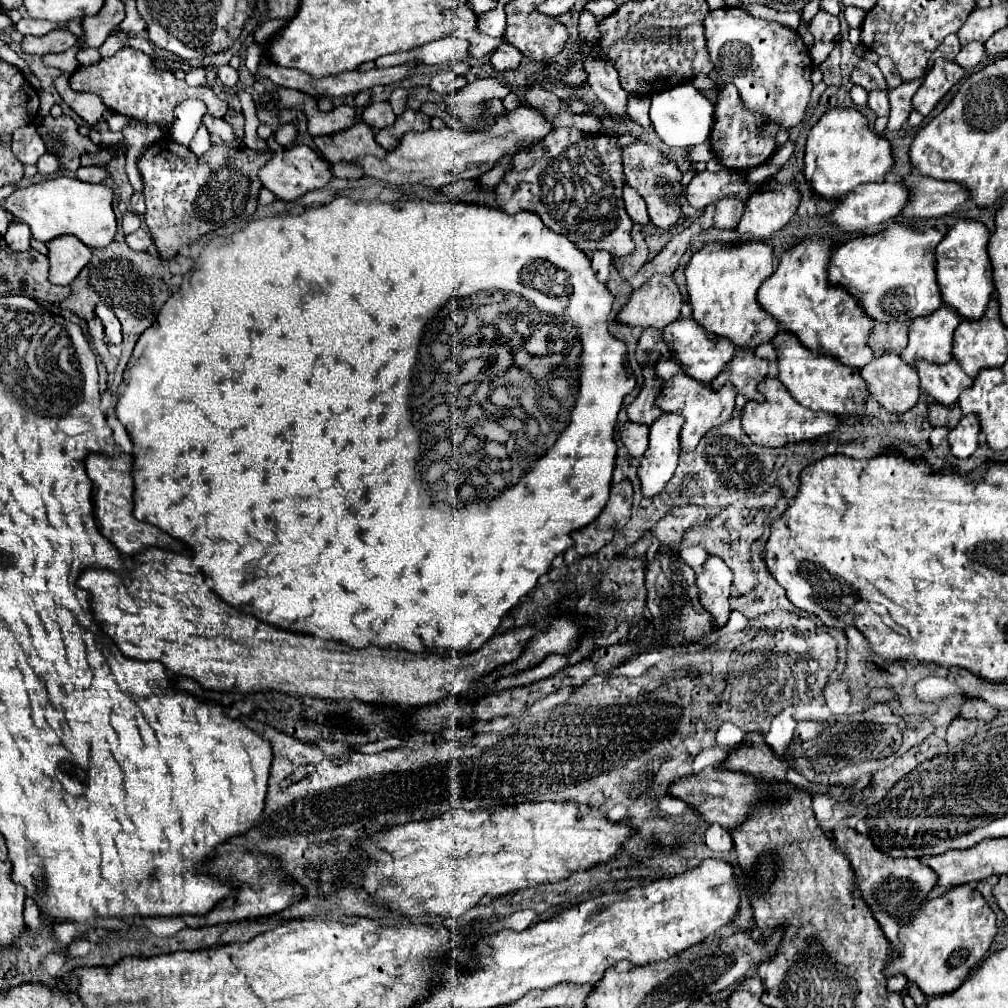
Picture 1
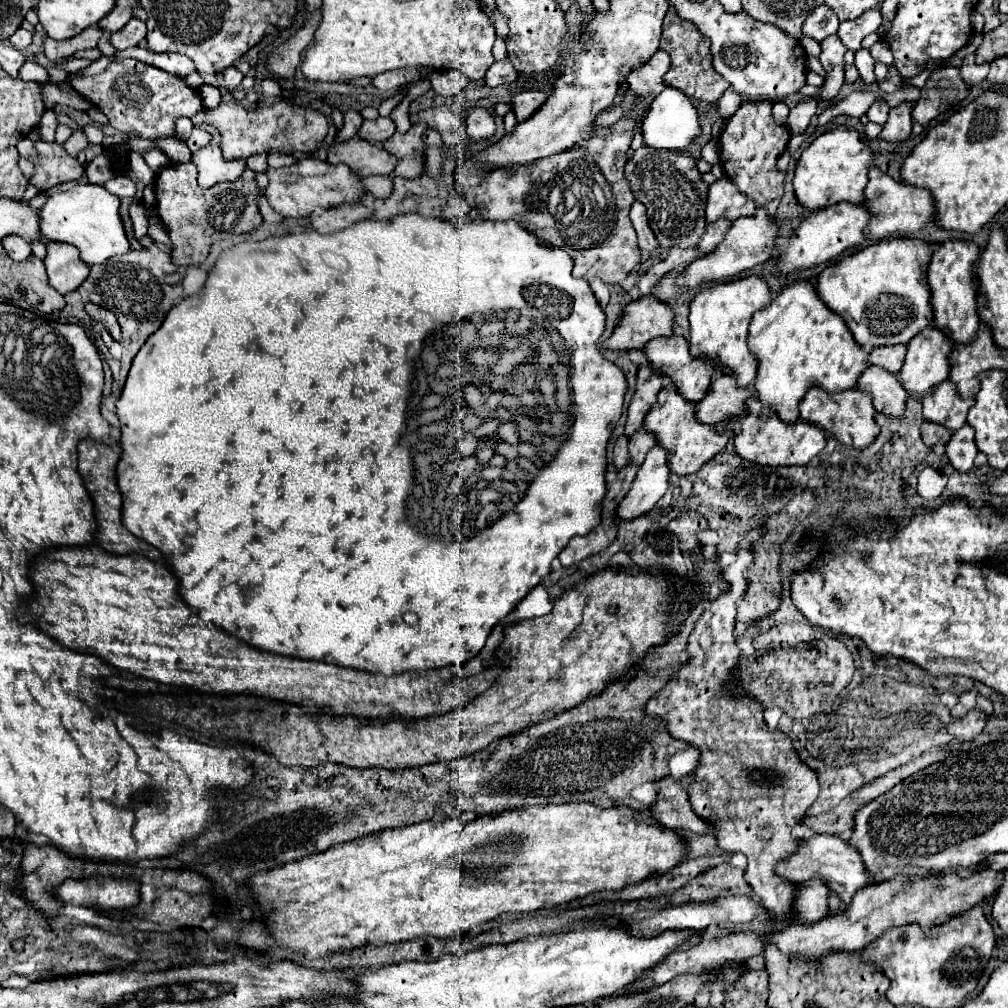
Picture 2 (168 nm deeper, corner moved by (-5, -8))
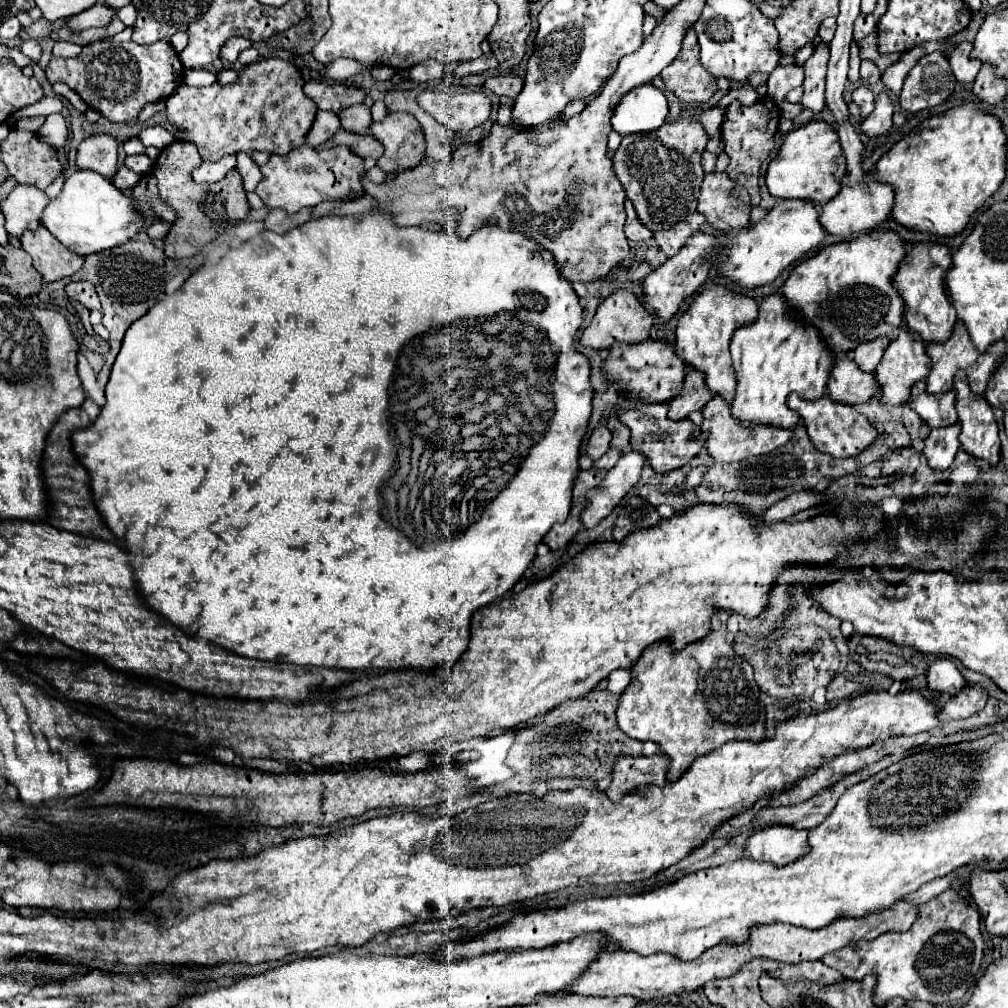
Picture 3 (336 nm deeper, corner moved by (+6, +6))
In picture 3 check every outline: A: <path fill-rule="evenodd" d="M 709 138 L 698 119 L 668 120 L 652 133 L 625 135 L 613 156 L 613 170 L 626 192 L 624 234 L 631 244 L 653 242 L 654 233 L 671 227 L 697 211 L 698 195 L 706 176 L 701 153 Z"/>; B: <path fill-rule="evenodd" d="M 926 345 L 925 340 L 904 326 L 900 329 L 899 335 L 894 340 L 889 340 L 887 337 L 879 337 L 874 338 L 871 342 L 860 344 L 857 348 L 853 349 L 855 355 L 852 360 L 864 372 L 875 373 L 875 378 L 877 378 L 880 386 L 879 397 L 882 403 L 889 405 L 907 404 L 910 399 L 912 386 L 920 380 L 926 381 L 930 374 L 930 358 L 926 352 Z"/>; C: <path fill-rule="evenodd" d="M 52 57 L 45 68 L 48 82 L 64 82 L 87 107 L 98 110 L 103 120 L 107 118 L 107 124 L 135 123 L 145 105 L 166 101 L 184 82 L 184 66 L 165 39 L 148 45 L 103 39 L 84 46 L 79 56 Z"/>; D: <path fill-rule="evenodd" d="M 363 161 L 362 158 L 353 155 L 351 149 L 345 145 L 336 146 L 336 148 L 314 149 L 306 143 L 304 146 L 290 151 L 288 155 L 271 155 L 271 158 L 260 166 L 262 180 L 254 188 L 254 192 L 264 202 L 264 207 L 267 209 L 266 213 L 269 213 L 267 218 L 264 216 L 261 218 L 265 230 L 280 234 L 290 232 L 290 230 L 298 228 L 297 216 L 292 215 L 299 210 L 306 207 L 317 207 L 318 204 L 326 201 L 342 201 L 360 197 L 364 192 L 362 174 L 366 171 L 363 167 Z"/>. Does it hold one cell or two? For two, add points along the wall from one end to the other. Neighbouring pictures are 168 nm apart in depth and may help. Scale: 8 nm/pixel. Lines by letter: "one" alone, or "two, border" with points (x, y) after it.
A: two, border (626, 199), (632, 204), (638, 219), (654, 232)
B: two, border (890, 340), (882, 356), (874, 371)
C: one
D: two, border (267, 210), (279, 207), (291, 215)

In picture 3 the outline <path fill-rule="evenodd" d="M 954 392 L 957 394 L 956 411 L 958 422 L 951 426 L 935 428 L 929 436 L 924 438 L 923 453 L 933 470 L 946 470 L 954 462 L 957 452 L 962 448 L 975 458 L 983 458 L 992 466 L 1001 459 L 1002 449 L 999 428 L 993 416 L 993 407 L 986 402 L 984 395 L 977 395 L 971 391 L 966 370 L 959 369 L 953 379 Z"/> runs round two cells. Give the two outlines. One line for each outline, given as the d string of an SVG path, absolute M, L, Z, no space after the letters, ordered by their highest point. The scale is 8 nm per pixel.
M959 369L954 376L953 384L954 392L957 394L956 411L961 426L959 441L961 441L962 450L975 458L983 458L991 464L991 467L997 465L1001 459L1002 449L993 407L986 402L984 395L977 395L971 391L966 370Z
M959 421L951 426L935 428L924 438L923 453L933 470L946 470L954 462L957 452L962 448L959 435Z

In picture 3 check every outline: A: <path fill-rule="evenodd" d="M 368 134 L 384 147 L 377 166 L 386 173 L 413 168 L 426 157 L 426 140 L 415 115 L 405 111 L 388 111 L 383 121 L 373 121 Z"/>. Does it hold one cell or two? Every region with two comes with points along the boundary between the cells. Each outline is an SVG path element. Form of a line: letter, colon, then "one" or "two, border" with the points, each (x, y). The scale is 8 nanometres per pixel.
A: one

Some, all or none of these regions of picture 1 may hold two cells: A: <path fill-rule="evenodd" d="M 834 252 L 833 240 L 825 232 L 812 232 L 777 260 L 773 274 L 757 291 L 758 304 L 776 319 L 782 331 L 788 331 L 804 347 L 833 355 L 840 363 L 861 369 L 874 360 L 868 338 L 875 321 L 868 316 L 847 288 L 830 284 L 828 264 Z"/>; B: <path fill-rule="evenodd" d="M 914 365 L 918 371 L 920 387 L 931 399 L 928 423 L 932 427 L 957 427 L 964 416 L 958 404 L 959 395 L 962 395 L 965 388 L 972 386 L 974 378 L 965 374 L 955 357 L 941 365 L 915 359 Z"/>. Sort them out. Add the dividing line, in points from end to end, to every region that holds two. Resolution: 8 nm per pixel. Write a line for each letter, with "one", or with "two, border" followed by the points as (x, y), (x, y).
A: one
B: two, border (931, 401), (940, 402), (945, 406), (957, 403)

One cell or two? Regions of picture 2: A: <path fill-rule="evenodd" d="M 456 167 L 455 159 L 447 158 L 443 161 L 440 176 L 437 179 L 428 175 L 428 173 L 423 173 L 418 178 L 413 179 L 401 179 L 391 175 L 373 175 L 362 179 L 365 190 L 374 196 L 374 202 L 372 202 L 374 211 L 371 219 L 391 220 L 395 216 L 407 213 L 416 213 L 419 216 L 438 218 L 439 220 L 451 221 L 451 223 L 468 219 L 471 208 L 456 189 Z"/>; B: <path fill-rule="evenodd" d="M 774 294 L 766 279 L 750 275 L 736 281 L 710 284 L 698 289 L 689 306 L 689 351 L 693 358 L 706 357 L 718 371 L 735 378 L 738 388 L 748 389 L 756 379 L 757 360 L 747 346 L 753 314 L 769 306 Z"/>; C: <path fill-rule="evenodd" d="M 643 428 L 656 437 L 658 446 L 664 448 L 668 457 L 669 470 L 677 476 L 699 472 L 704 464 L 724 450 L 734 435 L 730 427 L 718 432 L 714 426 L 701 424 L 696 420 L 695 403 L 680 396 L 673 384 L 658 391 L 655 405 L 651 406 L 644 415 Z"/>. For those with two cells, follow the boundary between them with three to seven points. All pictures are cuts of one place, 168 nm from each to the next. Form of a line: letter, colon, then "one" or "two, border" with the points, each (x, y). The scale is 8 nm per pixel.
A: two, border (393, 176), (391, 193), (387, 197), (374, 199)
B: one
C: one

